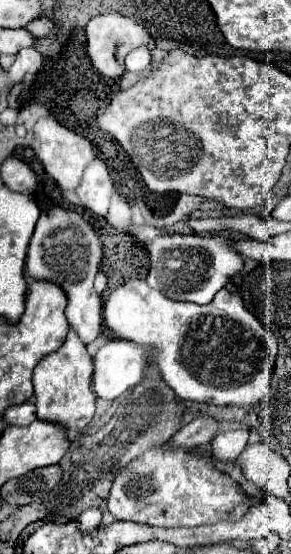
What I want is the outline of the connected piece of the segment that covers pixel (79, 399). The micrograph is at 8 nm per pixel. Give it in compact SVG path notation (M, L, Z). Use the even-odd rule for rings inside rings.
M69 329L69 335L61 345L61 349L39 361L33 373L37 417L41 421L65 427L69 443L75 443L81 437L83 429L93 421L95 415L95 395L91 393L91 375L93 375L91 355L73 329Z

